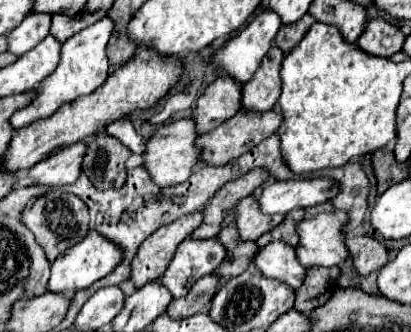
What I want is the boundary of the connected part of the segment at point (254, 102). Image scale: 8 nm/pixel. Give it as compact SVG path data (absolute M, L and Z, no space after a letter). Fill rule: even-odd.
M274 46L266 52L260 68L248 80L248 84L242 86L242 110L246 112L268 112L276 104L280 96L280 64L284 54Z

